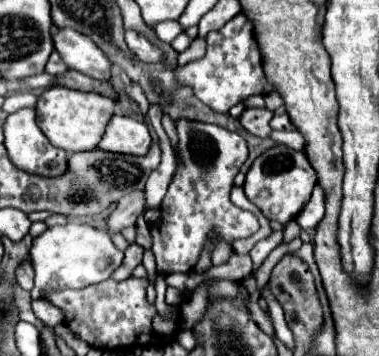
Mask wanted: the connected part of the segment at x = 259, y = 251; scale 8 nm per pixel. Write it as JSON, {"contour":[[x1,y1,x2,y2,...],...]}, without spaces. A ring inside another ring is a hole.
{"contour":[[276,230,272,232,268,238,260,240,252,250,250,250,250,256,252,256,252,262,254,262,254,270,266,260,266,256,282,242,282,230]]}

